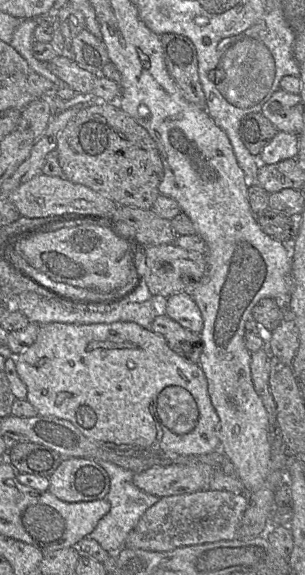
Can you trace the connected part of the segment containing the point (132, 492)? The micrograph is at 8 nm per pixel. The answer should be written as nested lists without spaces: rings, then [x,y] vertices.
[[[98,461],[98,464],[106,471],[110,479],[109,492],[105,498],[110,503],[110,510],[86,538],[98,542],[108,553],[116,554],[124,547],[128,533],[135,527],[141,516],[157,503],[159,498],[136,487],[133,483],[132,471],[106,461]]]

